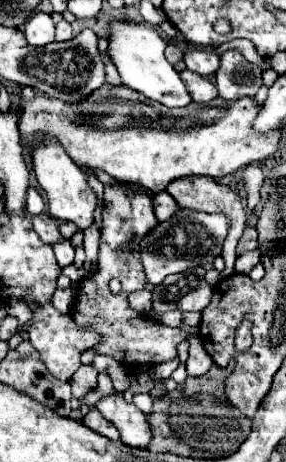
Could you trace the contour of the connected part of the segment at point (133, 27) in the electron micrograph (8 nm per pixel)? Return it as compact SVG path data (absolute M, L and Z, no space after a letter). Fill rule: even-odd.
M116 21L116 23L112 23L108 35L110 35L108 55L110 55L112 63L116 65L120 77L122 77L122 83L126 87L130 87L130 89L142 93L144 97L158 101L166 107L186 107L192 101L180 75L164 57L166 39L158 31L138 25L138 23Z

